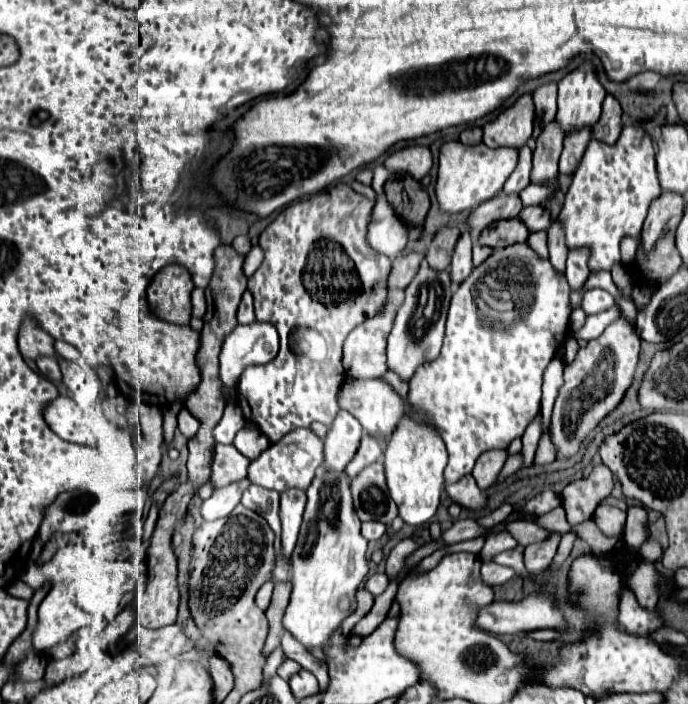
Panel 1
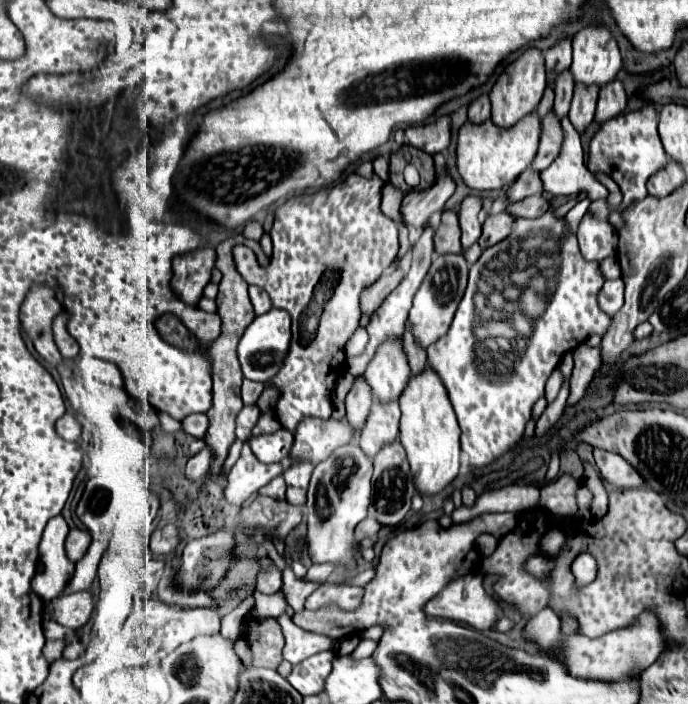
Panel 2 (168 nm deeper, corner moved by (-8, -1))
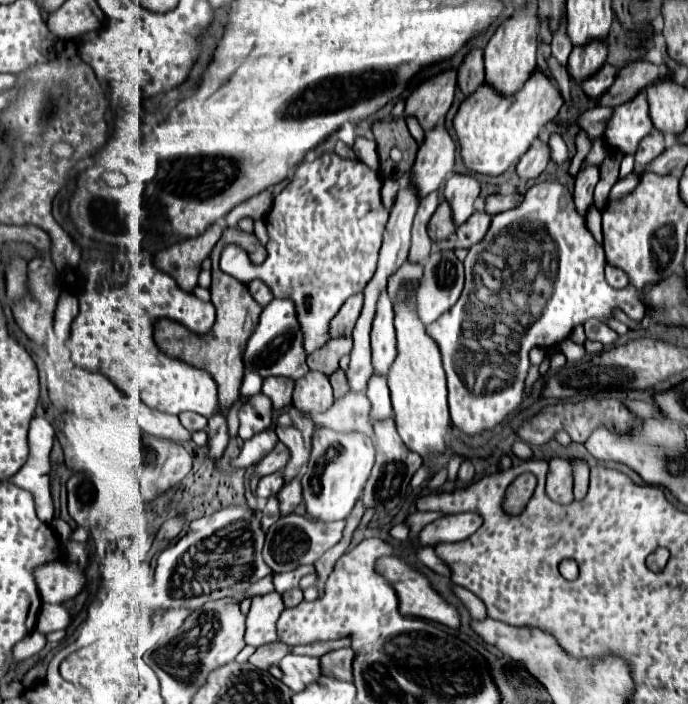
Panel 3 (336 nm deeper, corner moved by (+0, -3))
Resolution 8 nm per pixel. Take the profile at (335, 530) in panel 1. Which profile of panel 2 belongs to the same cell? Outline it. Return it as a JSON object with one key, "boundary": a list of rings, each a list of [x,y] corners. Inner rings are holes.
{"boundary":[[[343,445],[335,449],[321,465],[315,467],[307,491],[307,541],[309,557],[313,563],[335,563],[337,567],[353,569],[357,563],[353,559],[353,545],[357,543],[353,531],[359,521],[367,517],[367,507],[371,503],[371,475],[373,461],[365,457],[359,445]]]}

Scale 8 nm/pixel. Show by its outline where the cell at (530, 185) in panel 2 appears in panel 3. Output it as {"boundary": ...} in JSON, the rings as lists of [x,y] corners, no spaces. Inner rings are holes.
{"boundary":[[[537,141],[533,143],[533,147],[527,151],[525,157],[519,159],[517,163],[517,177],[527,183],[527,181],[535,181],[549,163],[549,147],[537,147]]]}

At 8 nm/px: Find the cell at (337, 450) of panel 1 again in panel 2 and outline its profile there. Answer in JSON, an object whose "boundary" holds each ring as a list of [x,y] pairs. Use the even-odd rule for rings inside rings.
{"boundary":[[[357,377],[357,385],[353,385],[353,389],[347,393],[345,405],[347,405],[347,421],[359,433],[361,425],[365,425],[365,419],[373,405],[373,393],[369,393],[369,385],[365,385],[365,381],[361,381],[361,377]]]}

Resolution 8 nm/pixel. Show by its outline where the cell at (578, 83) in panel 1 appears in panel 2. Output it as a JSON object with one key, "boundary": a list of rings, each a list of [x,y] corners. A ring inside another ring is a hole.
{"boundary":[[[589,25],[573,37],[573,65],[575,81],[585,85],[605,85],[617,77],[621,69],[619,45],[605,25]]]}

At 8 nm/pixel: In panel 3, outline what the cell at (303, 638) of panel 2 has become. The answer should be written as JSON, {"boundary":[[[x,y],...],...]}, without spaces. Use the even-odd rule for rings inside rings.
{"boundary":[[[277,591],[259,595],[251,599],[251,609],[247,615],[247,631],[245,631],[245,643],[254,647],[263,643],[281,641],[277,635],[277,619],[281,611],[285,609],[281,595]]]}

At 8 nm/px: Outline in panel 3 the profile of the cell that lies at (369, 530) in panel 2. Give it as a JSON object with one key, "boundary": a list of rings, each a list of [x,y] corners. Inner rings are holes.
{"boundary":[[[285,515],[281,517],[275,525],[265,535],[265,547],[263,547],[263,557],[267,565],[277,573],[277,571],[293,571],[299,565],[313,565],[325,551],[329,551],[333,545],[337,545],[343,537],[345,521],[337,523],[313,523],[307,517],[301,515]]]}

